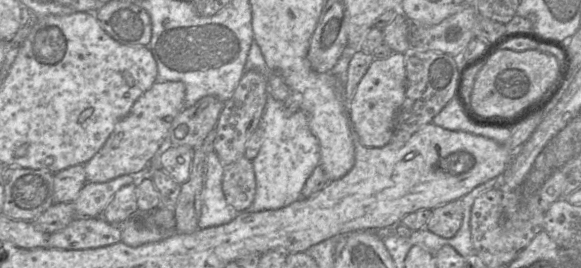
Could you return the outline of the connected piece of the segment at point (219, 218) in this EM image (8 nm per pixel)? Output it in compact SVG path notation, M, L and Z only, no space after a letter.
M214 151L208 153L206 180L202 190L202 205L198 219L199 229L227 224L239 213L225 199L222 189L223 172L224 165L218 155Z

